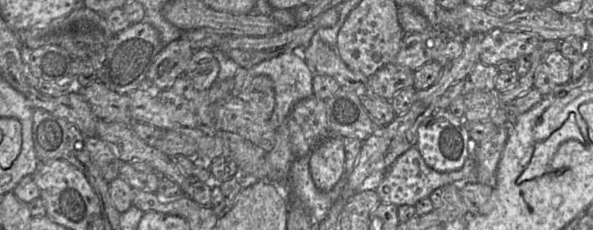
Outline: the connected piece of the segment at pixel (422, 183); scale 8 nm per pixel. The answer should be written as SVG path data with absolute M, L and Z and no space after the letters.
M470 137L469 156L462 168L451 172L439 172L426 164L417 147L411 147L391 165L385 172L382 179L375 186L381 201L392 203L396 206L413 205L430 194L438 187L445 187L449 184L462 185L466 181L475 181L476 160L473 156L477 143Z

